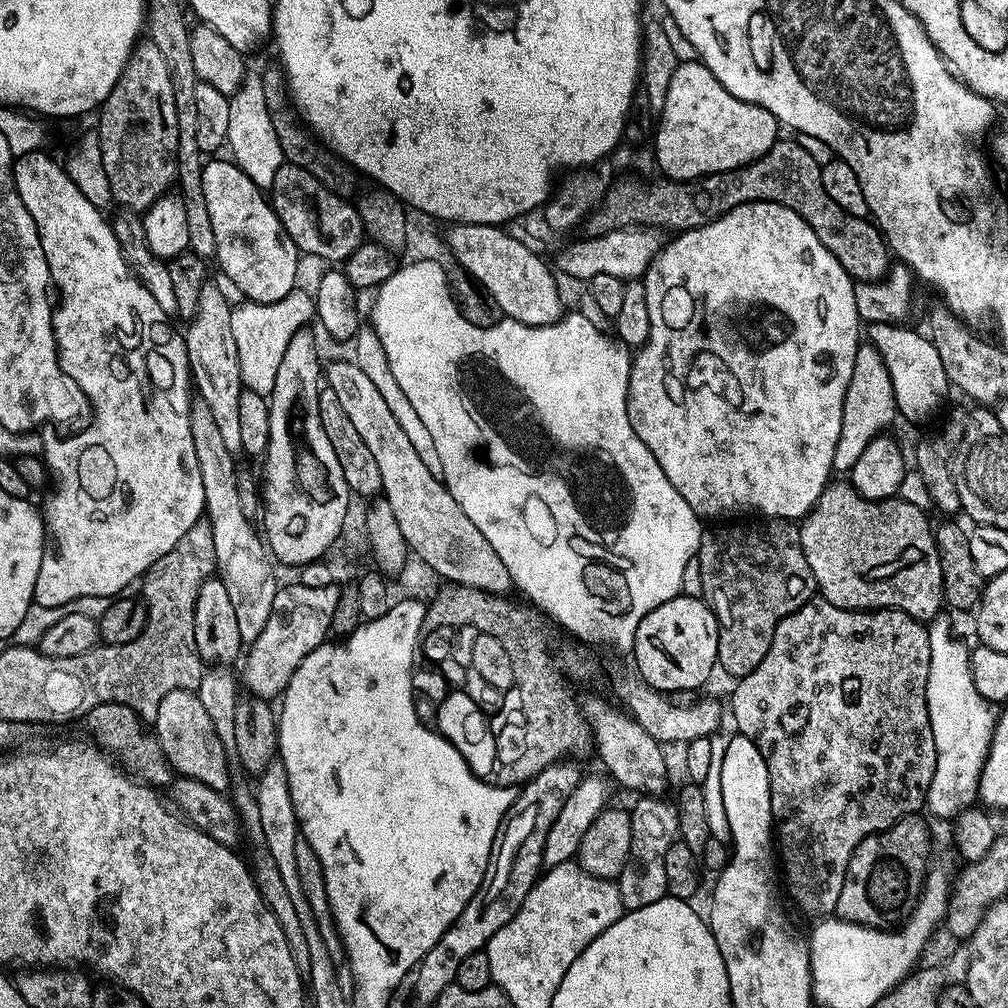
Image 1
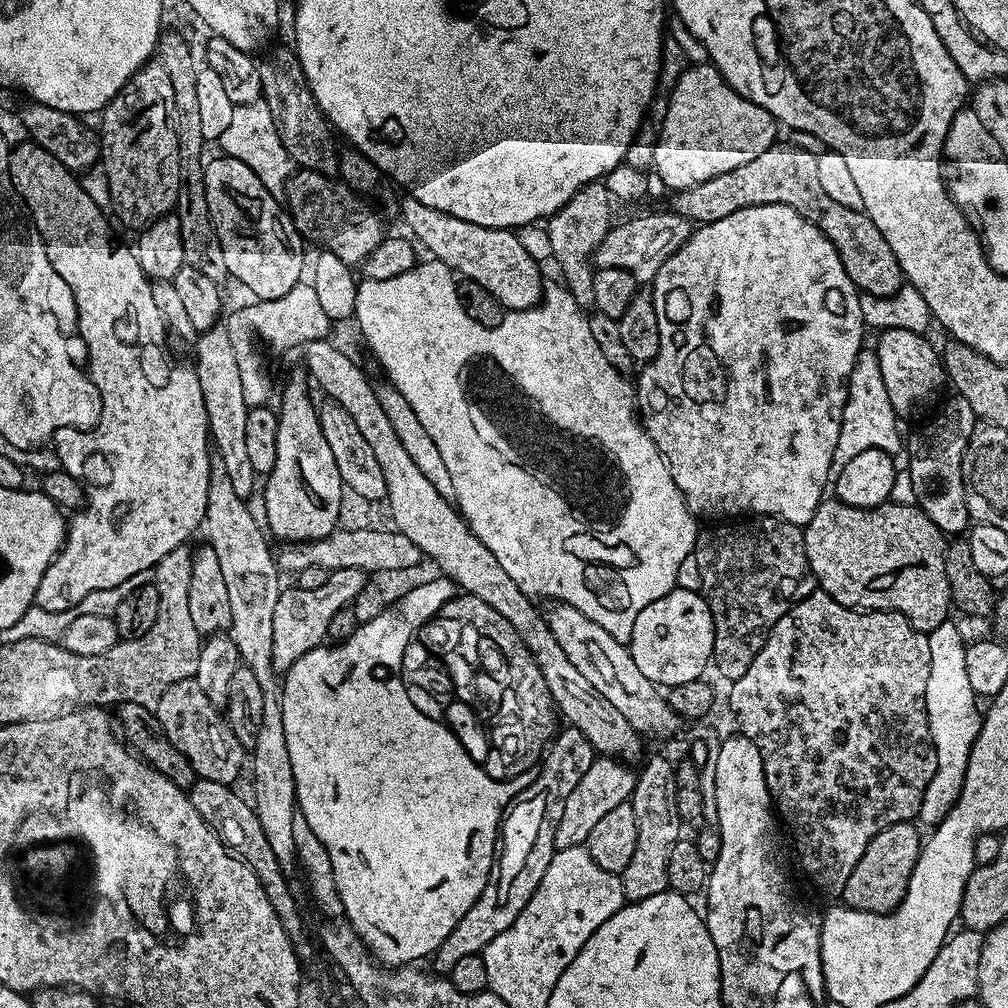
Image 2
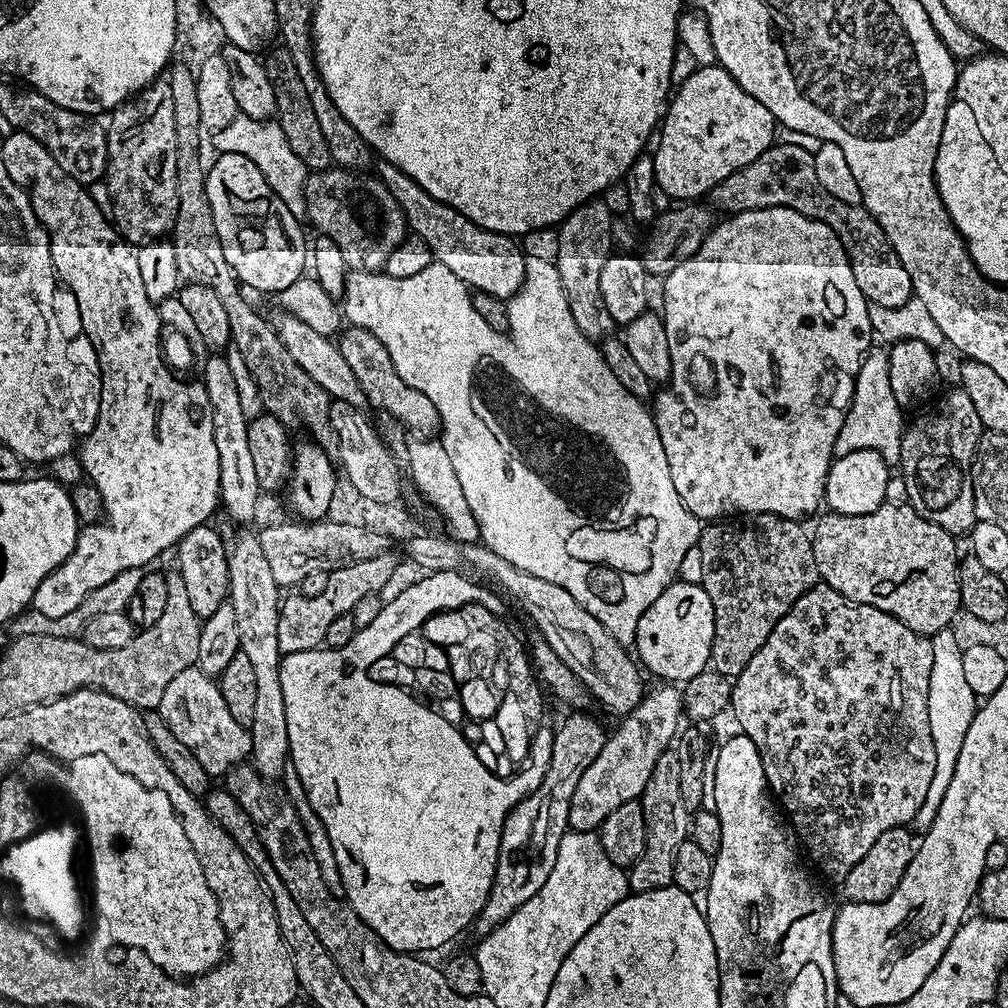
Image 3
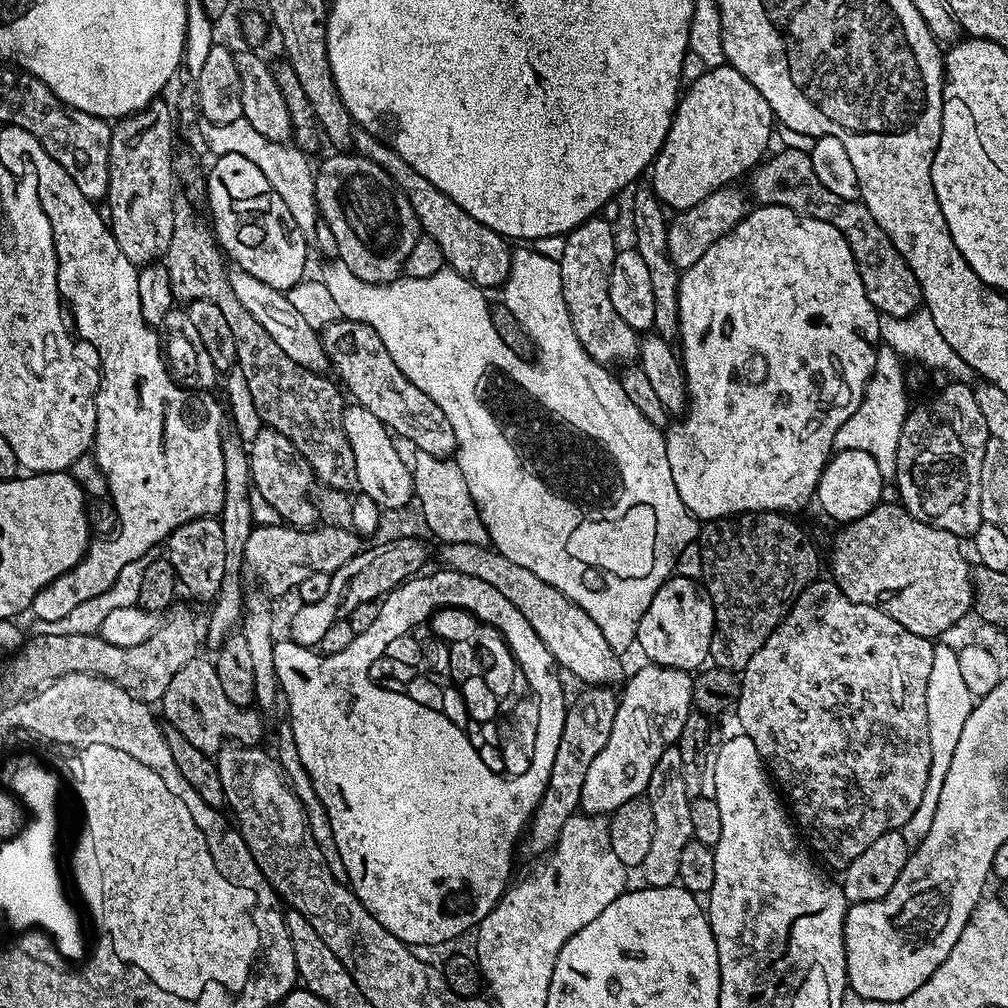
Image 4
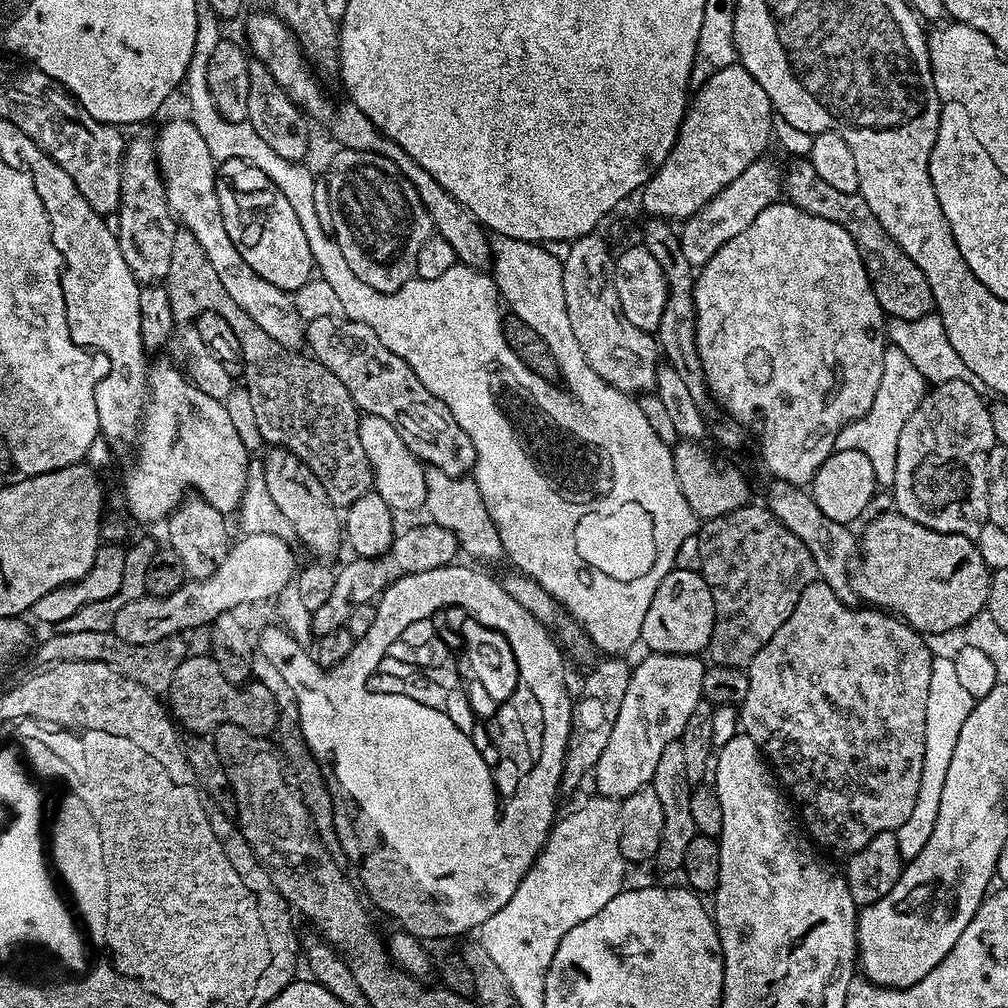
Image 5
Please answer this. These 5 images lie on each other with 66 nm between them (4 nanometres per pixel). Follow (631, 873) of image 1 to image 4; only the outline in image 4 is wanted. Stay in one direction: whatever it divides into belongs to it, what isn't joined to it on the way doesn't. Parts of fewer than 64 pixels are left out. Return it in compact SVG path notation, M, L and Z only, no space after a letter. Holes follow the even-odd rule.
M672 745L662 752L653 773L650 774L645 795L653 807L654 835L653 841L650 842L649 853L643 858L639 871L647 887L671 888L679 879L679 855L686 843L694 837L690 817L691 799L686 794L684 759L679 745Z

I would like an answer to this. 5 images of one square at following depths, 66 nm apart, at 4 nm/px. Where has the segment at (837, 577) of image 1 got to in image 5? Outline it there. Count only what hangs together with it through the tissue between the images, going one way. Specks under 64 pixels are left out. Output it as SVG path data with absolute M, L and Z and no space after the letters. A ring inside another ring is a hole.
M889 510L881 516L876 516L864 528L864 536L858 540L858 563L855 565L854 571L850 576L852 591L857 597L860 596L865 605L875 606L880 610L887 610L889 613L895 614L904 623L909 624L914 631L921 634L929 634L928 632L937 632L943 634L954 630L958 626L962 626L966 622L970 622L970 618L974 618L979 612L985 611L988 603L988 591L990 590L990 570L986 566L986 562L982 562L982 554L976 548L976 541L970 536L959 536L958 534L950 534L949 532L939 532L938 530L930 530L926 526L922 526L918 522L914 522L910 518L906 518L901 512Z

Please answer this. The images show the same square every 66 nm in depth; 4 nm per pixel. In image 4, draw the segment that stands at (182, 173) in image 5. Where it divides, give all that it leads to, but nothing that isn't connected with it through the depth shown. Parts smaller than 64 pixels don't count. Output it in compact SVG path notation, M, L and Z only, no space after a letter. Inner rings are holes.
M232 266L228 268L228 277L230 278L230 290L234 290L234 295L246 310L250 310L251 316L260 323L262 330L278 342L279 348L286 353L292 361L298 362L298 366L306 366L310 370L324 374L329 371L330 363L328 355L324 349L324 342L321 333L294 306L290 306L287 295L281 289L274 286L266 286L266 282L258 282L246 270Z

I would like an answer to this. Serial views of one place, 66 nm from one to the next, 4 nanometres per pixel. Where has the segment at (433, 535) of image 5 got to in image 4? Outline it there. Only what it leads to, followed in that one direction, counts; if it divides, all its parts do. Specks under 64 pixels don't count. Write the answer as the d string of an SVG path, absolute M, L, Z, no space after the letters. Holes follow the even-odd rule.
M414 537L398 538L397 541L376 542L373 548L365 547L346 566L330 576L330 590L320 602L301 603L292 616L290 638L304 648L319 646L323 634L334 622L347 620L348 615L359 603L379 601L394 591L405 580L417 575L428 560L427 543Z

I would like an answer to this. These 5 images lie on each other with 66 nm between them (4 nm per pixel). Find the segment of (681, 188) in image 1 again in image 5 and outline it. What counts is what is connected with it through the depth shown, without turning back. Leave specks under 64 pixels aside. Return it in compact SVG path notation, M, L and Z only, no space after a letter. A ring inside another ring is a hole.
M792 158L787 161L782 172L782 192L787 203L806 210L806 214L814 214L818 218L826 218L830 222L838 222L854 238L854 246L858 246L858 254L866 266L866 274L870 286L874 290L874 298L878 298L878 306L885 317L894 320L913 320L923 316L931 316L934 312L930 282L926 282L926 274L910 262L910 258L886 234L882 222L874 218L874 210L866 206L859 192L843 192L834 190L834 186L822 182L818 178L818 170L814 170L811 159Z

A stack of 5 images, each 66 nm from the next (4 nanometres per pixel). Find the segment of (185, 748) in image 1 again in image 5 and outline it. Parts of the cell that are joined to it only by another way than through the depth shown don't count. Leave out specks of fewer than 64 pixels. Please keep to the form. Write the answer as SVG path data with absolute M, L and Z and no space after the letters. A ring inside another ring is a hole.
M189 654L174 670L172 684L166 693L166 704L181 729L192 734L211 733L219 724L242 726L255 736L271 737L276 731L278 703L272 692L264 684L247 682L241 685L231 684L222 676L218 662L211 655L195 656Z

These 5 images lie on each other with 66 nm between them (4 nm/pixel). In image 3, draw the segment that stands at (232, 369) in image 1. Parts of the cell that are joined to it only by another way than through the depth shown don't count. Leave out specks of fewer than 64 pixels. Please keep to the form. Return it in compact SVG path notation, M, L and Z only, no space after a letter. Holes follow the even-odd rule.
M220 354L209 355L203 363L204 374L201 383L207 392L214 425L214 446L218 451L219 488L221 505L236 522L246 526L256 516L262 493L258 486L255 465L252 461L250 442L247 441L248 417L243 413L239 401L238 386L235 385L233 371L227 357Z

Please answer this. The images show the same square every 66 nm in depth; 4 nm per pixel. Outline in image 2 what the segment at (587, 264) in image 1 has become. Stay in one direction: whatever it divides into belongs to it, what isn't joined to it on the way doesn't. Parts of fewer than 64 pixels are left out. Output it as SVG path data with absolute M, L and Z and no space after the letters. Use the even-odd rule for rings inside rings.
M674 210L667 211L648 212L645 216L636 216L633 220L626 221L625 224L613 223L612 229L598 246L594 257L595 267L626 270L637 285L651 285L658 270L662 270L662 262L673 256L692 237L694 231L693 221Z

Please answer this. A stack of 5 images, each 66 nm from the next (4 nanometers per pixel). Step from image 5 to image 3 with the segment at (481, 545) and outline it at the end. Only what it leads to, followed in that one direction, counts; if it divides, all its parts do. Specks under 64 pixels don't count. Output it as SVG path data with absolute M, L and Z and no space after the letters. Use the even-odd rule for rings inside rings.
M412 438L412 441L408 444L408 468L406 464L406 472L408 475L408 472L410 475L412 475L412 480L414 483L416 483L416 488L418 491L421 492L422 495L424 495L424 500L426 503L429 504L430 507L433 508L434 511L437 512L438 515L441 516L442 519L444 519L444 524L446 527L448 527L447 535L451 537L451 539L454 539L456 541L459 541L462 544L474 544L477 543L477 541L480 540L480 527L478 526L478 522L474 518L474 514L470 510L470 505L466 503L466 494L462 494L462 486L460 483L458 483L458 474L454 470L454 465L450 463L450 454L446 454L446 450L444 449L443 443L439 439L436 438Z

